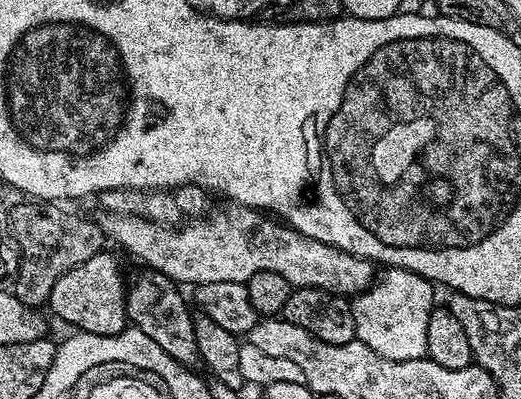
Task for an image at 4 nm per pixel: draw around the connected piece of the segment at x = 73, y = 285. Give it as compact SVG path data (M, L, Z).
M101 252L90 256L86 264L78 264L78 268L70 268L58 284L50 292L46 306L52 309L64 322L79 332L90 332L98 336L110 336L122 332L129 325L126 308L126 277L120 271L120 262L109 252Z

